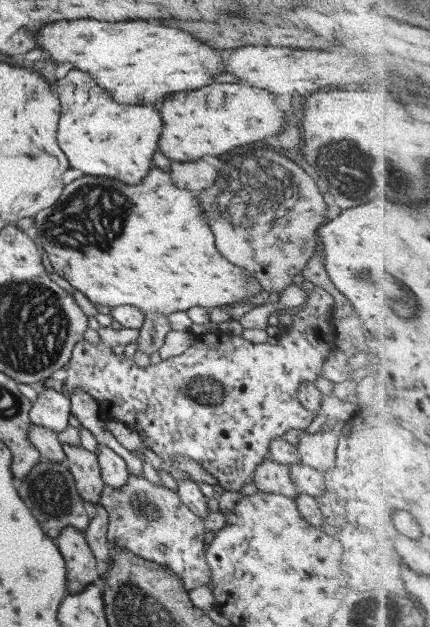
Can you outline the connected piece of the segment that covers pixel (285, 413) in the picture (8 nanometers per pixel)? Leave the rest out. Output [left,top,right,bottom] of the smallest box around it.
[62,286,338,491]

